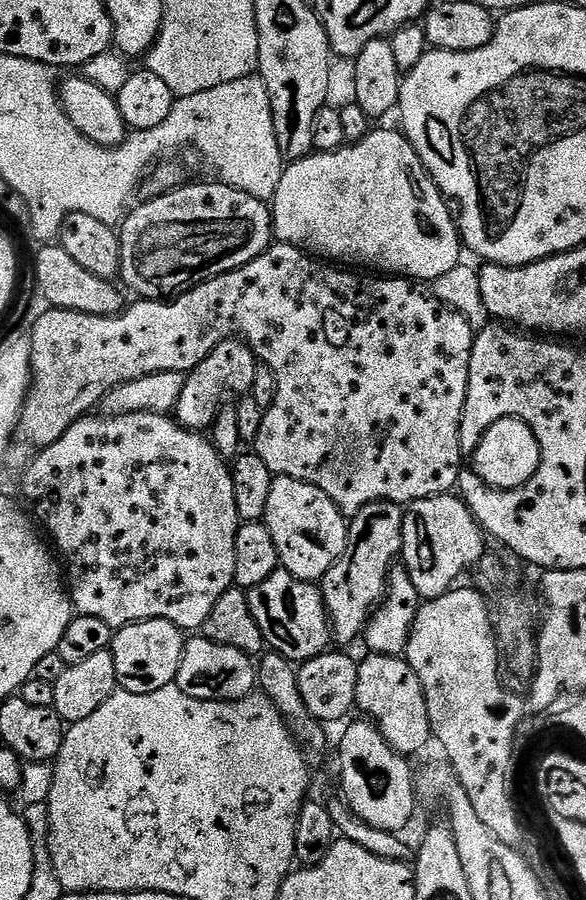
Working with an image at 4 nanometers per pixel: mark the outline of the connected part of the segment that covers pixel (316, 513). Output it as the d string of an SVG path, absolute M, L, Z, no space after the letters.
M277 476L270 486L270 499L266 502L263 524L274 538L280 567L294 574L299 580L319 582L342 558L348 545L349 521L336 503L318 486L295 480L289 476Z

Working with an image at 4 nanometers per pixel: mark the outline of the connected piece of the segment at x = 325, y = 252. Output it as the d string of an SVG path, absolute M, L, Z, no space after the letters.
M380 128L377 132L376 129L369 131L368 135L363 136L361 140L338 148L335 152L313 151L311 154L303 156L301 160L291 161L285 167L282 182L278 182L278 190L272 195L270 201L272 231L279 243L289 244L302 252L309 253L316 258L323 258L328 262L339 262L344 266L355 266L360 270L379 270L392 278L411 278L417 282L435 282L438 278L442 278L442 274L446 274L446 270L454 270L454 266L461 263L462 237L457 221L454 219L453 209L451 212L448 207L450 207L449 201L444 193L440 191L440 187L432 181L432 175L429 174L424 163L418 158L418 154L408 137L404 135L403 131L391 132L388 128Z

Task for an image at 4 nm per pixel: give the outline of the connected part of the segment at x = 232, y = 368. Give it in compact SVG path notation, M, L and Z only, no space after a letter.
M233 338L222 342L197 368L185 375L181 397L174 409L175 419L184 428L208 430L216 420L220 408L226 404L231 392L251 393L258 361L245 341Z

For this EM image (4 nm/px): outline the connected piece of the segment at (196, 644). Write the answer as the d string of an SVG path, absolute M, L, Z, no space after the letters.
M202 634L193 635L193 638L185 639L182 650L182 662L178 666L175 685L182 690L182 694L190 694L190 698L199 700L241 700L244 696L253 695L257 687L257 665L253 657L248 656L242 650L234 650L230 646L216 644L208 640Z

